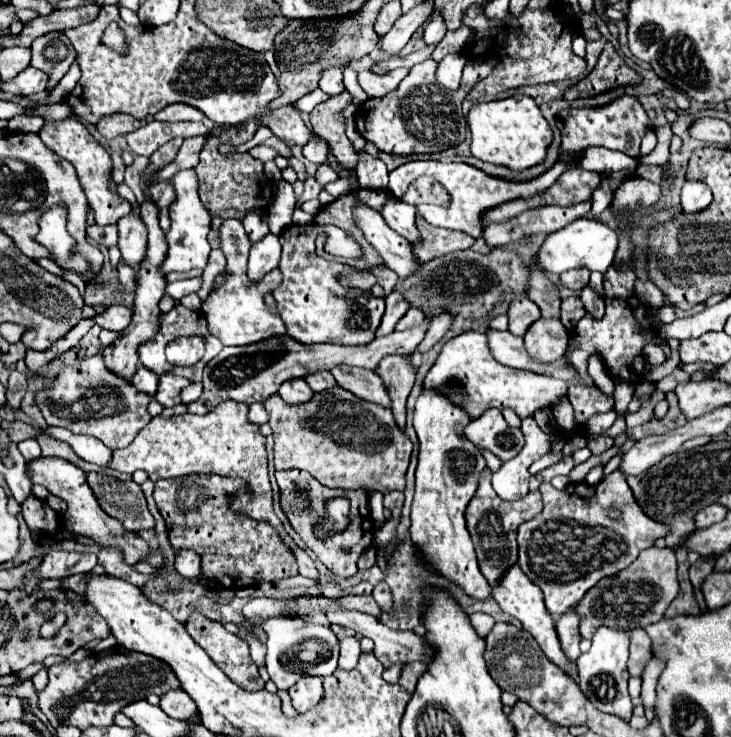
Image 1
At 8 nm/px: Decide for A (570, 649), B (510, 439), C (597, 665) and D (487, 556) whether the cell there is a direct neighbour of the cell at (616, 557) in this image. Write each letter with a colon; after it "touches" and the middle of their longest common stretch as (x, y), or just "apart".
A: touches (564, 613)
B: apart
C: apart
D: touches (527, 520)

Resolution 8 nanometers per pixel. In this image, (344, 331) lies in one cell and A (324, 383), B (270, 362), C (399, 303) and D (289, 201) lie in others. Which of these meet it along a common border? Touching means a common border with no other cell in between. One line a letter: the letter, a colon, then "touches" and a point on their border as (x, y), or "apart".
A: apart
B: touches (327, 342)
C: touches (381, 318)
D: touches (284, 228)

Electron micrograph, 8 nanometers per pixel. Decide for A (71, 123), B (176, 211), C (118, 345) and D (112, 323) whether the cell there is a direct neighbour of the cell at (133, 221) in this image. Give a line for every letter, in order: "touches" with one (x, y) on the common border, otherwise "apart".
A: touches (123, 216)
B: apart
C: touches (147, 238)
D: apart

